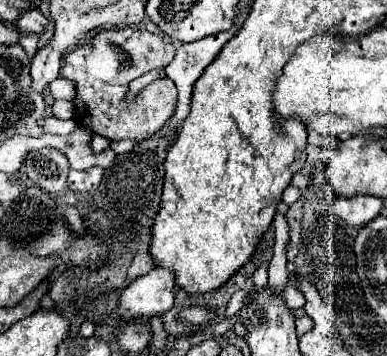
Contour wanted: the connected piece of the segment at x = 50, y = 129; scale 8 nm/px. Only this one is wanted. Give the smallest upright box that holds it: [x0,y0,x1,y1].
[44,118,76,135]

